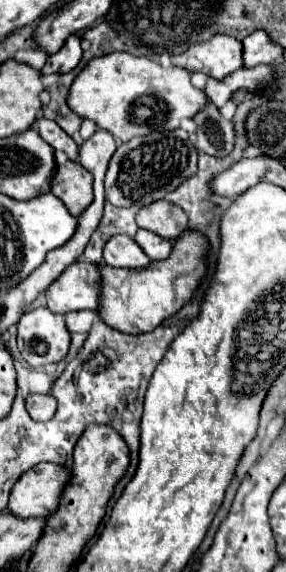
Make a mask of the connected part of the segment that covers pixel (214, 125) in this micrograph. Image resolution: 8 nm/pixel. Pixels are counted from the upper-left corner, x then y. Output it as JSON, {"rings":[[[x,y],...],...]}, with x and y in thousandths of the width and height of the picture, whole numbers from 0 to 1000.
{"rings":[[[731,180],[675,205],[682,212],[682,222],[689,222],[689,260],[703,267],[724,267],[724,271],[745,271],[745,274],[794,274],[815,257],[822,257],[822,222],[801,208],[787,208],[766,194],[759,184]]]}

